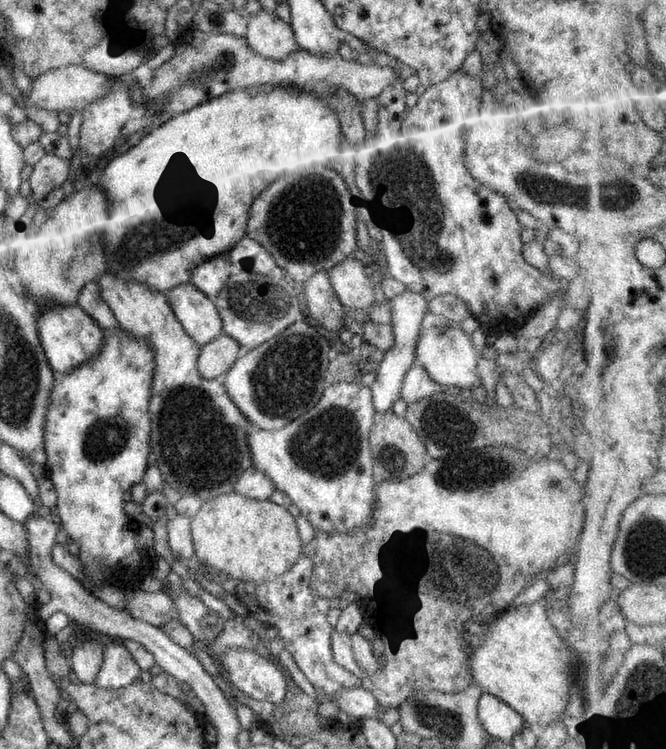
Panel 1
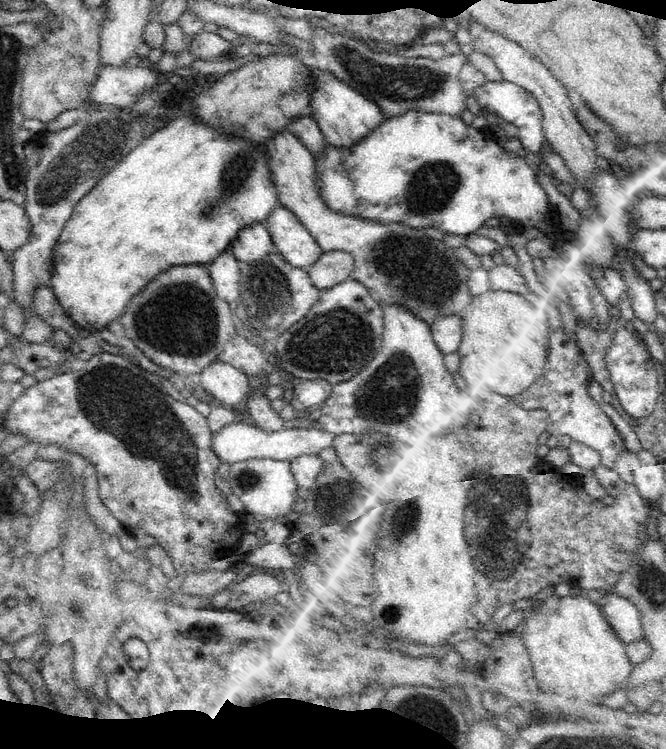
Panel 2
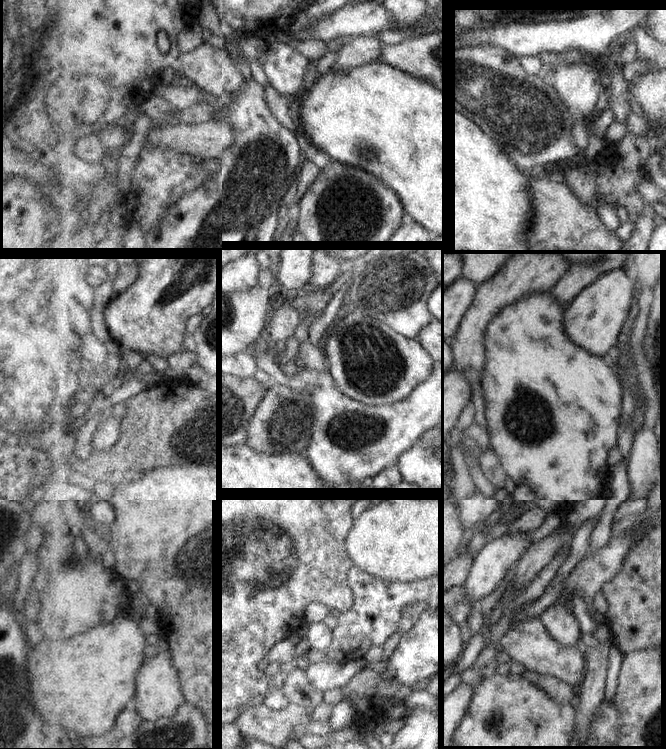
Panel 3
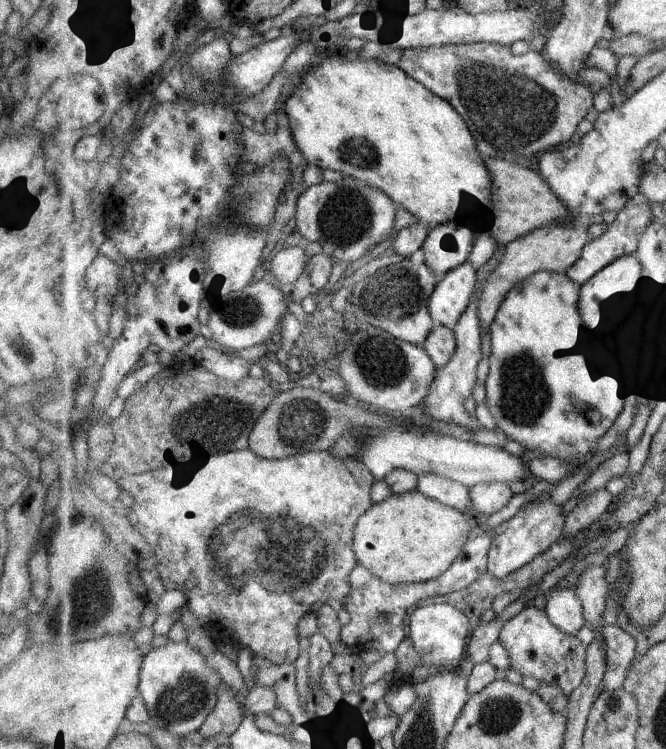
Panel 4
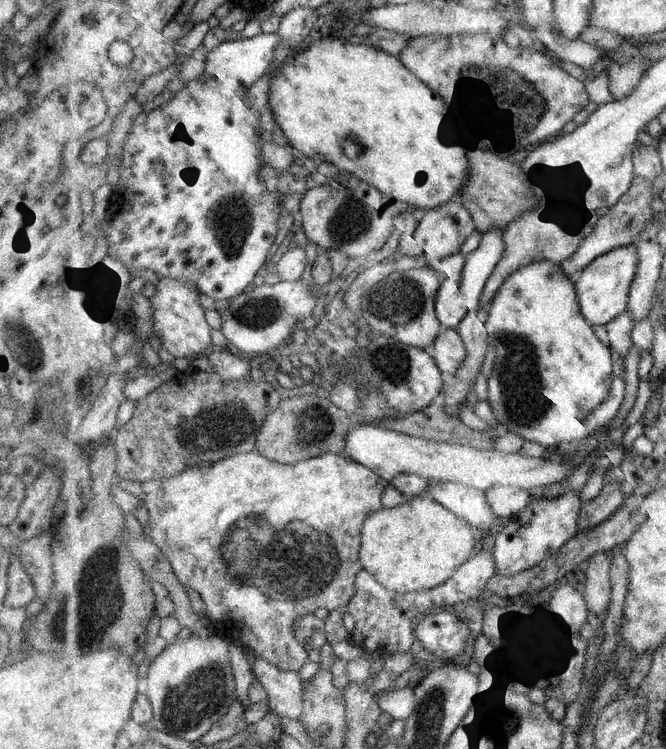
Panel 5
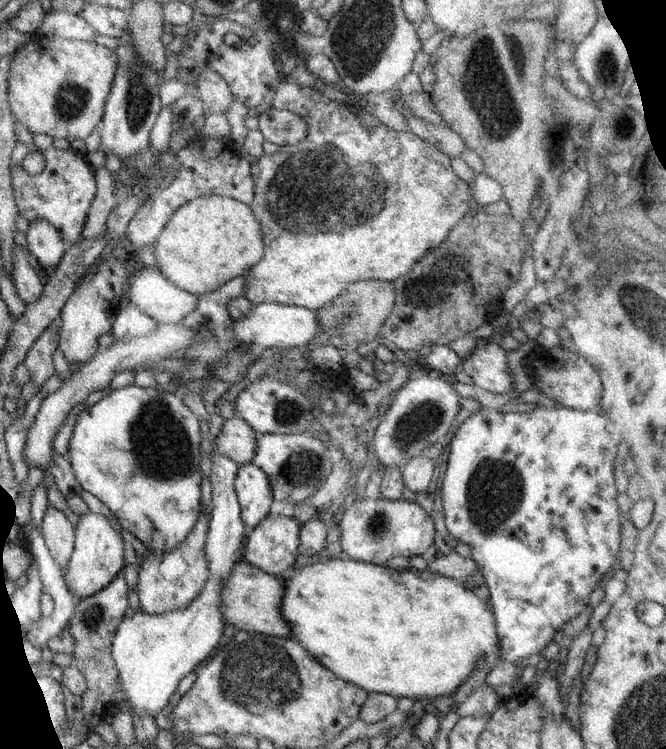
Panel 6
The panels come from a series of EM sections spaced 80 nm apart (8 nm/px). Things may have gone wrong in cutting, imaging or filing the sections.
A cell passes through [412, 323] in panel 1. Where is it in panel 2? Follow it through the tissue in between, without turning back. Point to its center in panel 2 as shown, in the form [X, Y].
[240, 439]

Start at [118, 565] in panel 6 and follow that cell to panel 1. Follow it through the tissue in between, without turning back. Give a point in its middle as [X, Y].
[68, 337]

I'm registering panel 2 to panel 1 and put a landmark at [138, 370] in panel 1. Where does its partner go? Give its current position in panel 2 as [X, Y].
[366, 196]

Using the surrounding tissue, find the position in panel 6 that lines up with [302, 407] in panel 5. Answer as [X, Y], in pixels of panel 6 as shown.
[359, 337]

